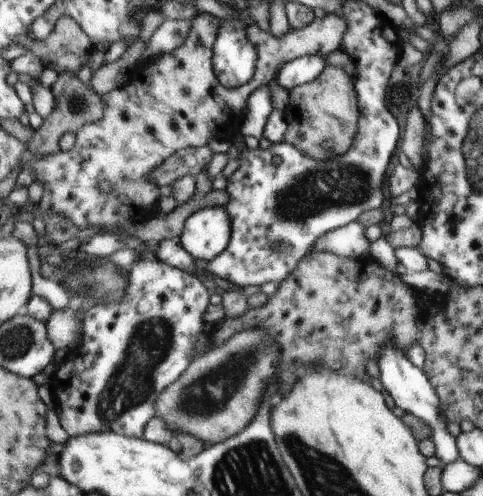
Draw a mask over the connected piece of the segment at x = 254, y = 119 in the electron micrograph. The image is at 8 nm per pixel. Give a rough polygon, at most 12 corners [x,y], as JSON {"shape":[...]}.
{"shape":[[269,85],[247,104],[241,134],[263,137],[273,108]]}

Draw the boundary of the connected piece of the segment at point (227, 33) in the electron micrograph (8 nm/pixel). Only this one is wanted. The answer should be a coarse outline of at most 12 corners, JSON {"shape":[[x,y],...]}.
{"shape":[[221,22],[213,68],[225,88],[255,76],[259,52],[249,24]]}

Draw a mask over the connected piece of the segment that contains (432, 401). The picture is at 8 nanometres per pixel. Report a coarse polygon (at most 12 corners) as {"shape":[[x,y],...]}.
{"shape":[[383,346],[381,386],[399,410],[429,426],[433,454],[459,459],[437,392],[401,350]]}

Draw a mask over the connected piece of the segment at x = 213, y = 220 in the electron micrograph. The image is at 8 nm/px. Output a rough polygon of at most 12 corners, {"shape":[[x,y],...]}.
{"shape":[[225,206],[193,214],[179,241],[208,263],[230,247]]}

